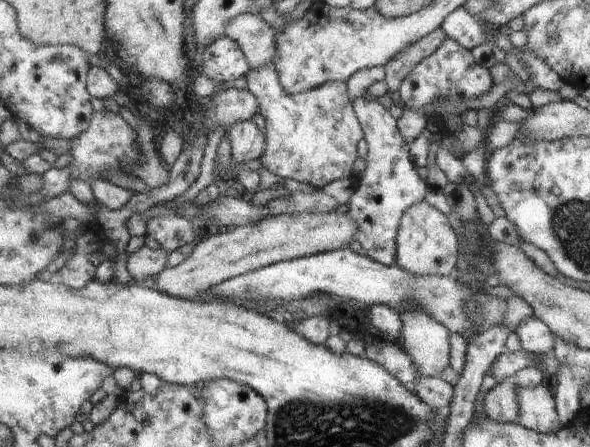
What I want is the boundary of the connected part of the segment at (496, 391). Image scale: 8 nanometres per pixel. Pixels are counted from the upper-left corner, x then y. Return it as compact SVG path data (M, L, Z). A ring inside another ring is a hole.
M510 380L497 383L484 395L484 411L490 421L514 423L518 419L518 403Z

